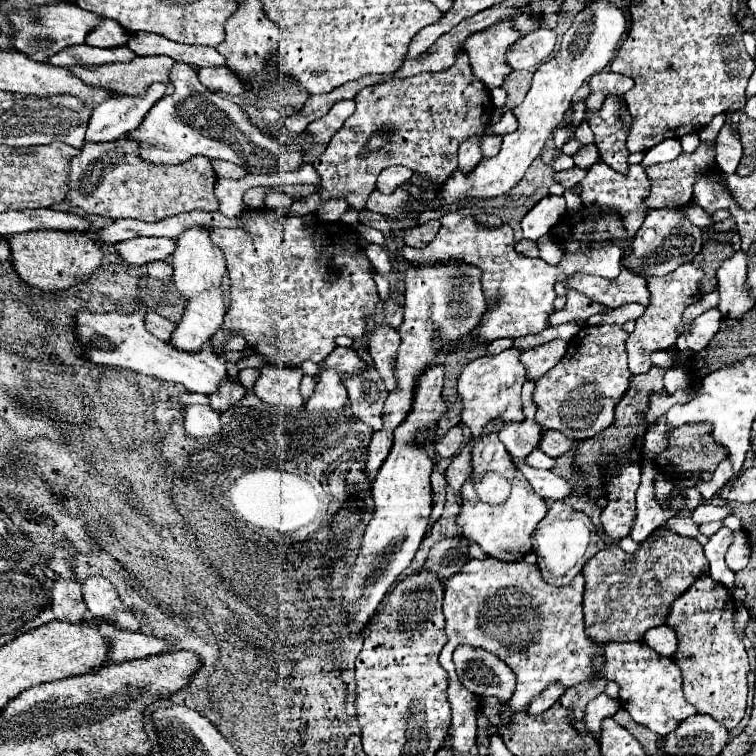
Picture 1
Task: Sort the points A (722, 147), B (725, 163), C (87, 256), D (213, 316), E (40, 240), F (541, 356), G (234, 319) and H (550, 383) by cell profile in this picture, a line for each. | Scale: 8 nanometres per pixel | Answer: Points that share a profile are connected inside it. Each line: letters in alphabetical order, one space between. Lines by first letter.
A B
C E
D
F
G
H

